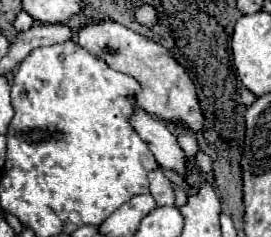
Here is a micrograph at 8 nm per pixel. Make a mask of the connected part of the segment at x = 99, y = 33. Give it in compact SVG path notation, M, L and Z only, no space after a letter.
M114 20L82 24L78 30L78 42L82 48L86 48L98 60L104 60L110 68L114 68L122 74L128 74L140 82L142 92L138 96L134 96L134 102L138 108L142 108L148 114L158 116L162 120L184 122L190 130L202 130L202 128L210 126L200 112L194 82L190 82L188 74L182 70L182 66L178 66L178 62L174 62L174 58L170 58L170 52L164 46L158 46L156 42L148 40L146 36L136 34L130 28L126 28Z

